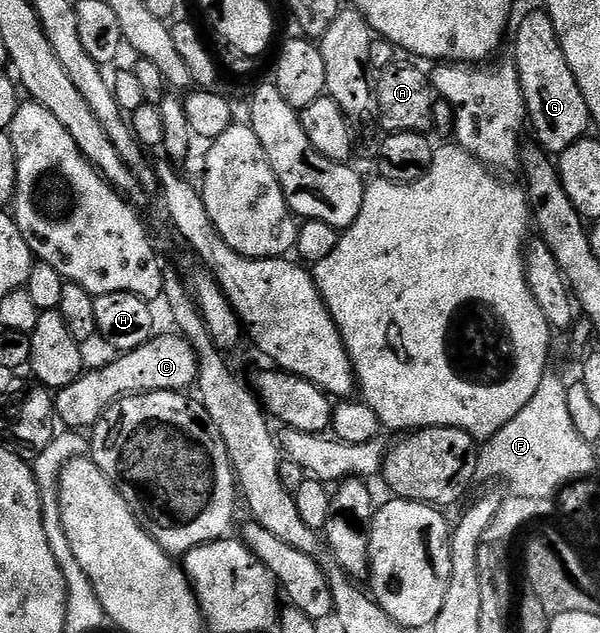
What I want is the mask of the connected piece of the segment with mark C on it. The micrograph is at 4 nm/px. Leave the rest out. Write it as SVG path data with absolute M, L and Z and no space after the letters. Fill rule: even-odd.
M176 334L154 335L143 346L130 352L122 352L110 364L102 368L90 367L81 373L71 386L56 389L55 416L66 429L89 430L101 419L110 404L123 396L141 396L145 392L185 392L197 382L195 350L185 339Z

